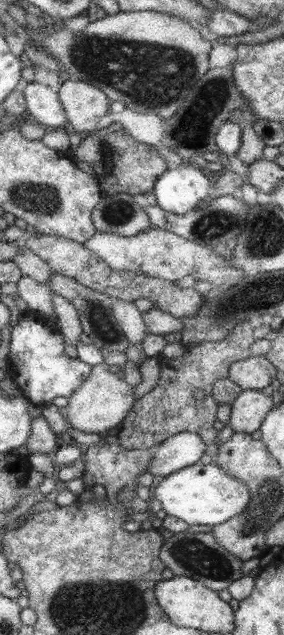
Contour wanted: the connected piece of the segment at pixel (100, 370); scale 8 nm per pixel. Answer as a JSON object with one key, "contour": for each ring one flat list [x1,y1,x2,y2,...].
{"contour":[[103,361,93,366,87,381,68,398,67,419,70,425,85,433,112,433,122,424,135,407,134,386,129,385,121,373,111,373,109,364]]}

